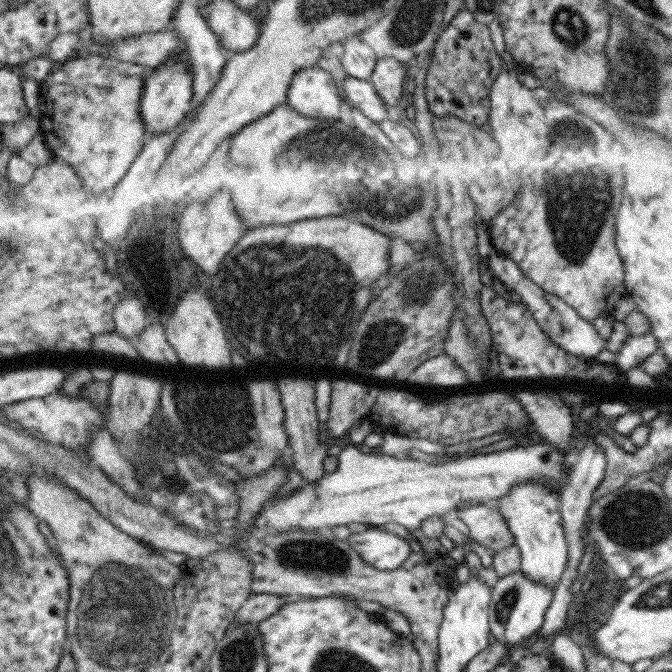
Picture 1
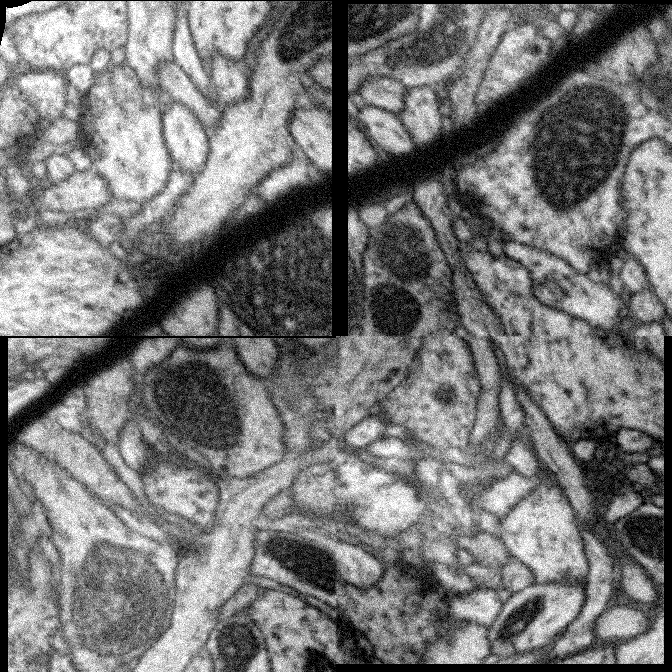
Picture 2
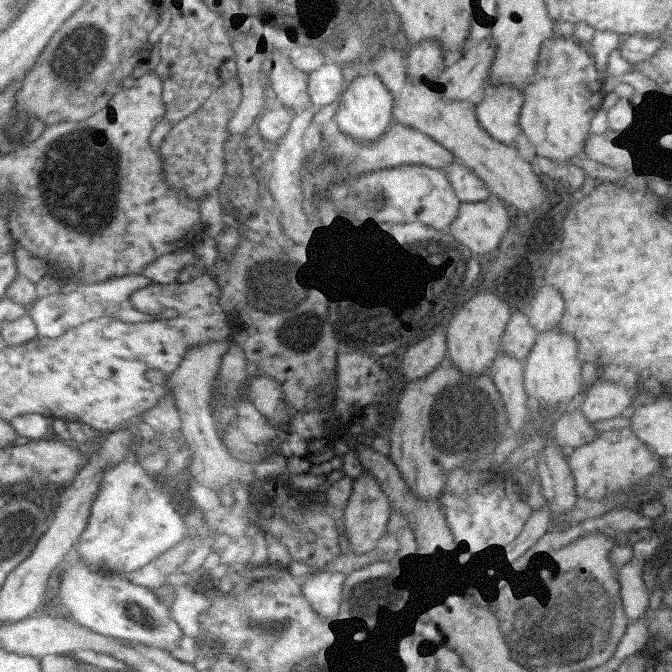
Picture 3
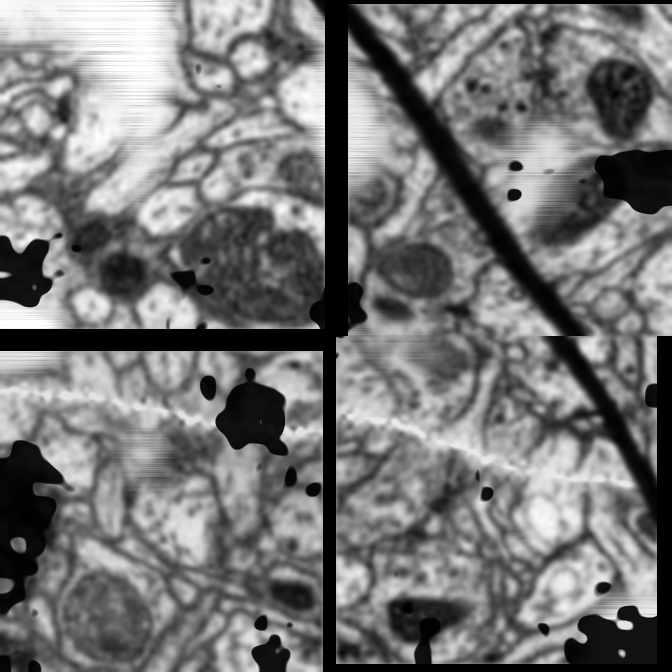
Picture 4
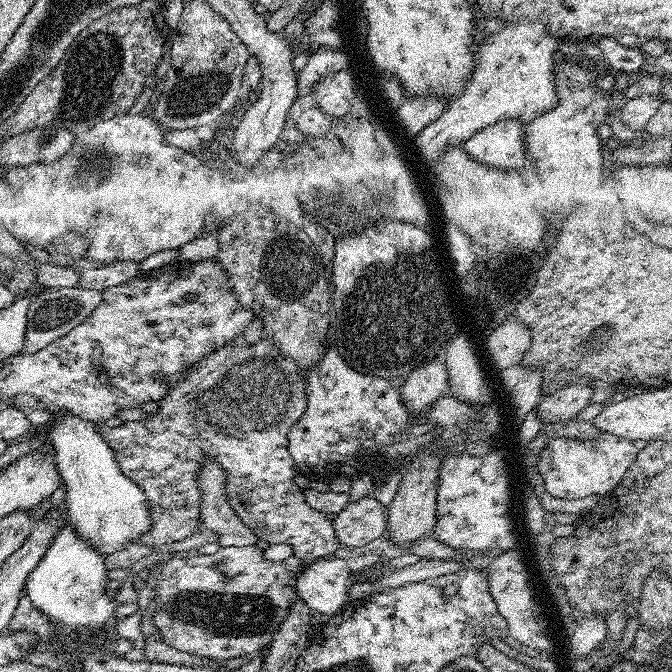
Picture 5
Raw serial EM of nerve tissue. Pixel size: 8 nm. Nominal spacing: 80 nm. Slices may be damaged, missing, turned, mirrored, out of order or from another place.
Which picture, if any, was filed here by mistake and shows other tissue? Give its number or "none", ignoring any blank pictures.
none

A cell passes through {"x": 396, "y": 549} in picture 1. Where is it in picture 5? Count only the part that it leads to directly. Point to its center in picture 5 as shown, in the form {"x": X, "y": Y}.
{"x": 322, "y": 585}

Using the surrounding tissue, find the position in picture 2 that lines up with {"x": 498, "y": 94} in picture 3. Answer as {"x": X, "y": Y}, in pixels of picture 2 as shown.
{"x": 178, "y": 131}

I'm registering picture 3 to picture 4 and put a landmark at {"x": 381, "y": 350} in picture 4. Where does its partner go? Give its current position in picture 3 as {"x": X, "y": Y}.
{"x": 294, "y": 386}

